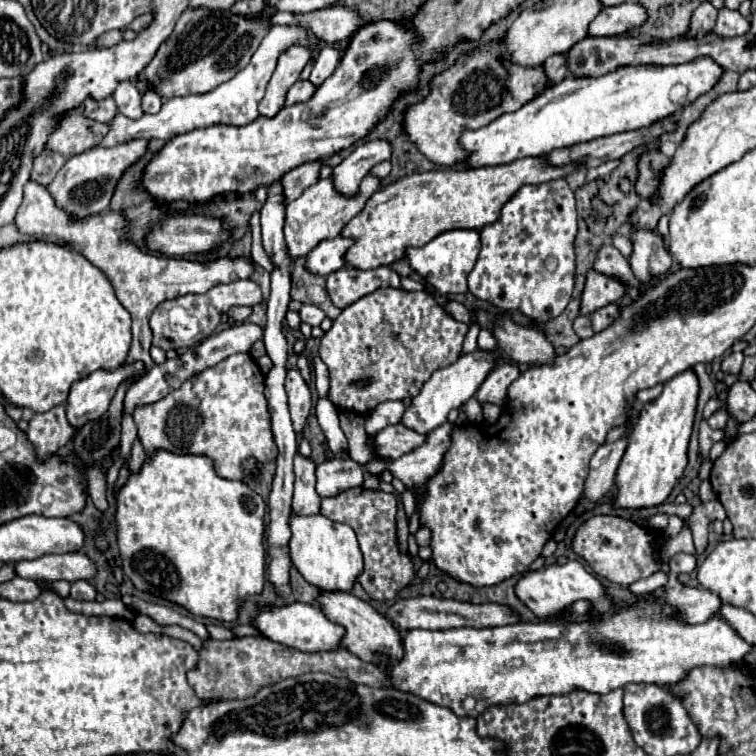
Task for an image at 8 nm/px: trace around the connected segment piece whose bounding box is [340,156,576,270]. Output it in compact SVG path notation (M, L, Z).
M520 158L502 166L484 168L446 168L436 172L416 172L404 176L394 184L386 184L376 192L364 210L352 218L340 232L340 236L352 238L354 244L346 250L346 264L358 270L372 270L378 266L390 266L406 256L406 248L424 246L438 234L454 228L480 230L486 224L498 220L502 204L514 196L522 184L542 184L546 180L564 178L576 168L566 164L562 168L548 166L544 158Z

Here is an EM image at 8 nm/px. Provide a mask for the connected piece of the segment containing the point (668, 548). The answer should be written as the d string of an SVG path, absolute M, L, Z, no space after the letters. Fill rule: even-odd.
M682 528L680 534L676 538L670 538L664 546L662 546L662 552L660 552L660 562L666 564L666 560L670 560L674 554L678 552L686 552L686 554L696 554L696 548L694 548L694 542L692 542L692 532L690 528Z

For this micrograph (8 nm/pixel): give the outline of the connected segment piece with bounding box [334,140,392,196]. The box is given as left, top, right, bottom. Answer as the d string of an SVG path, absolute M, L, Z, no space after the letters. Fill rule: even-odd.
M388 140L364 142L340 166L334 168L336 190L346 196L354 196L358 192L360 180L372 170L372 166L390 160L390 156L392 156L392 148Z

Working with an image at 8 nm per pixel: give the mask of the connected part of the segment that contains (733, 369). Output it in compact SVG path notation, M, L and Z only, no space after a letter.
M732 352L724 358L722 362L722 372L724 374L738 374L740 368L742 368L742 360L744 360L744 354L742 352Z

